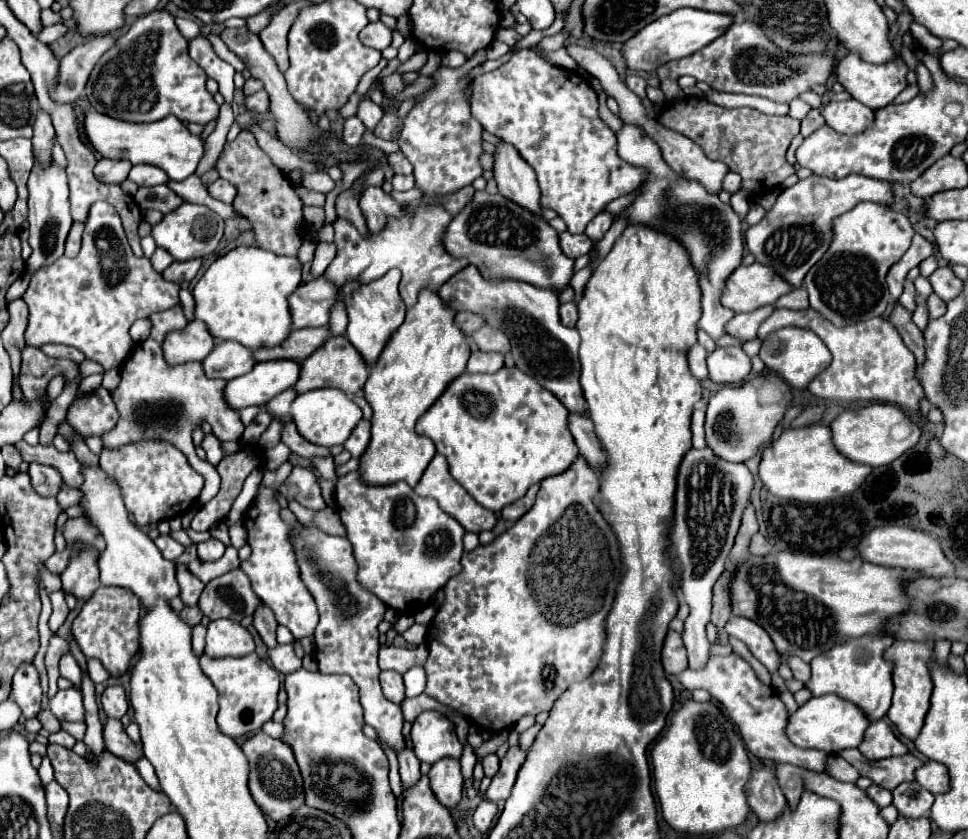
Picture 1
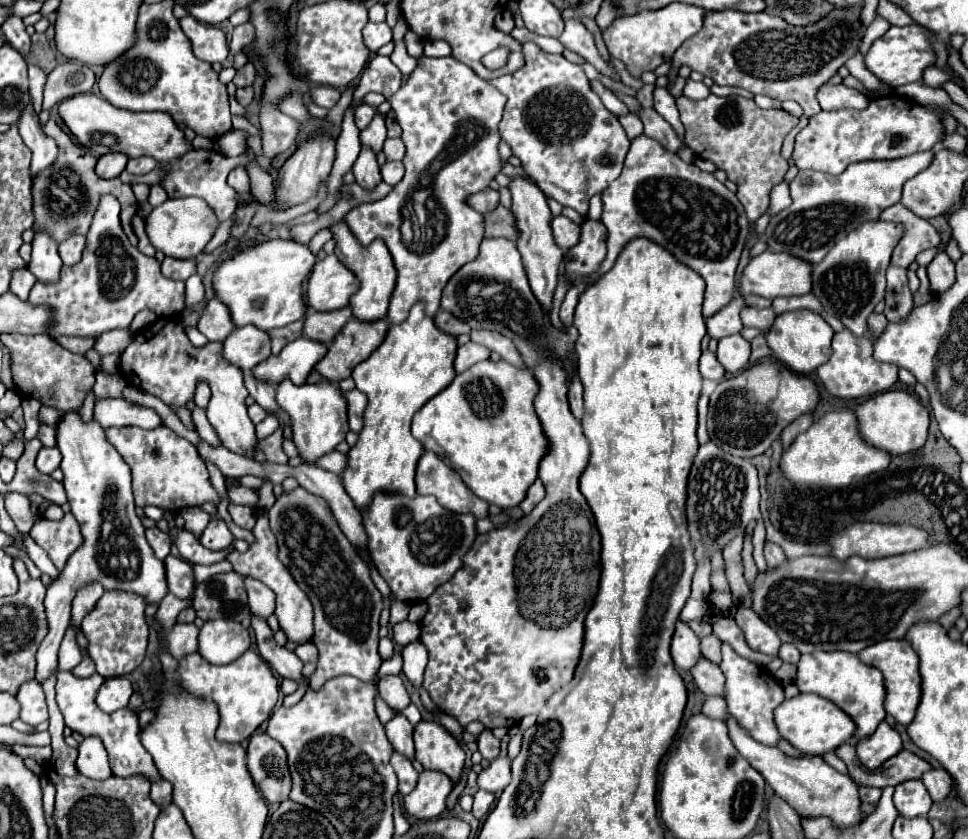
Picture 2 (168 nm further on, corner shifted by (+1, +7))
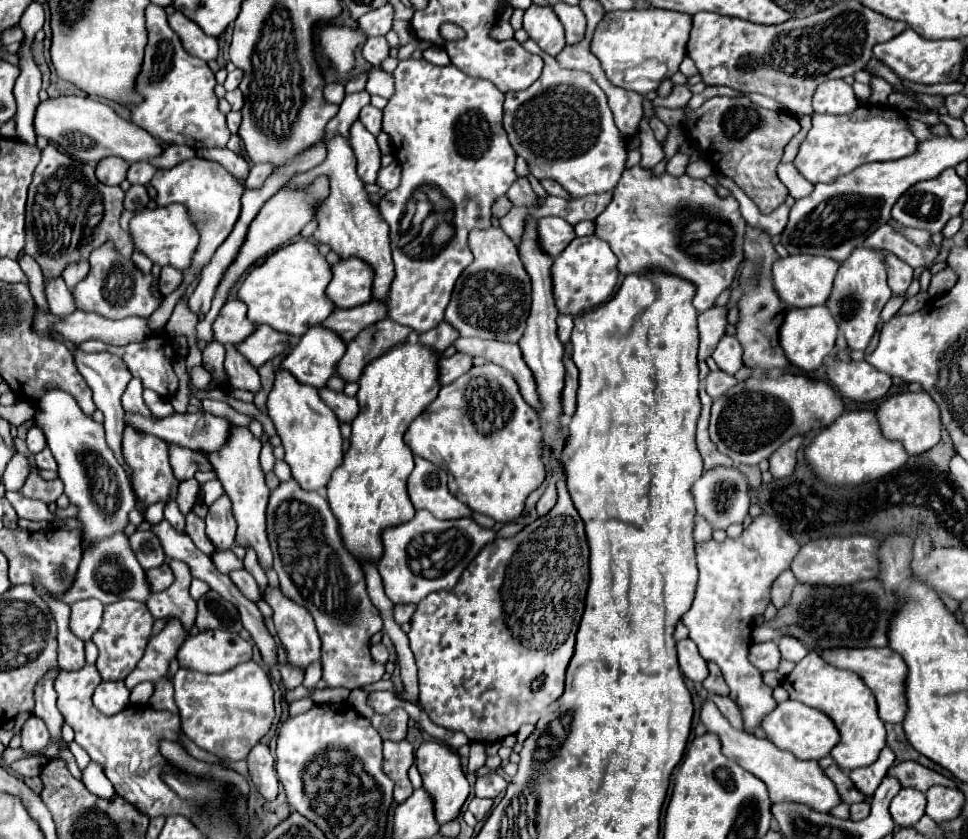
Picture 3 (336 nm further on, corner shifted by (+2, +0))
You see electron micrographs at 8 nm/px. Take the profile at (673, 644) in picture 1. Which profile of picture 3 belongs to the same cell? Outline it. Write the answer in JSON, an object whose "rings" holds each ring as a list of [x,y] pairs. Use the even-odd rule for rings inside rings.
{"rings":[[[683,639],[677,643],[677,651],[679,651],[679,667],[683,675],[691,681],[705,681],[709,669],[707,669],[707,661],[699,655],[697,645],[691,639]]]}

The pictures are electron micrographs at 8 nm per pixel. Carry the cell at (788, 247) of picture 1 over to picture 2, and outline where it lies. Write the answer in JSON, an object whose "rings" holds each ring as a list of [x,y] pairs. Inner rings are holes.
{"rings":[[[934,152],[914,154],[910,158],[898,158],[894,162],[860,162],[850,164],[842,174],[832,176],[814,170],[802,170],[790,182],[792,204],[770,218],[768,228],[762,234],[762,240],[772,252],[794,254],[800,260],[810,264],[820,262],[826,256],[826,250],[844,238],[854,226],[860,226],[866,220],[874,220],[888,206],[894,206],[902,198],[902,186],[906,180],[922,172]]]}

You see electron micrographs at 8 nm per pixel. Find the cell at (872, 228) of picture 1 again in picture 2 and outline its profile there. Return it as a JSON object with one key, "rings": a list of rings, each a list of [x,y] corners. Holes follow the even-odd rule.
{"rings":[[[862,222],[848,236],[838,240],[824,260],[812,268],[812,294],[830,316],[836,316],[856,336],[866,332],[866,318],[874,312],[876,304],[884,300],[886,268],[902,234],[904,226],[900,222]]]}

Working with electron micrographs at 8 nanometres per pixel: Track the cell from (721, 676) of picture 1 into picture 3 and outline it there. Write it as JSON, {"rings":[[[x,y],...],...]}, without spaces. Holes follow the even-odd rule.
{"rings":[[[761,513],[749,527],[735,539],[715,541],[709,539],[697,545],[699,585],[693,607],[683,615],[683,625],[689,629],[689,637],[699,647],[705,661],[719,665],[729,689],[731,699],[739,705],[747,731],[759,727],[761,719],[775,709],[773,689],[761,681],[761,673],[749,663],[751,625],[757,615],[763,615],[771,603],[773,581],[789,569],[791,561],[799,553],[799,543],[781,527],[777,517]]]}

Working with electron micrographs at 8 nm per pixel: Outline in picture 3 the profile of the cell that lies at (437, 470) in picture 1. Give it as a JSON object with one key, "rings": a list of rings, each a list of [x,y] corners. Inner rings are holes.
{"rings":[[[415,457],[415,469],[407,479],[407,491],[409,499],[415,509],[427,509],[439,519],[461,519],[461,517],[471,517],[471,511],[467,509],[465,503],[455,499],[449,489],[447,489],[447,471],[443,467],[433,465],[431,461],[423,457]]]}

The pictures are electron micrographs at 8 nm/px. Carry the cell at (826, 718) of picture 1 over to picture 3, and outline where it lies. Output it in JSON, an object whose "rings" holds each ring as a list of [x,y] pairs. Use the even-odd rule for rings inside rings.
{"rings":[[[793,699],[777,703],[777,707],[761,721],[761,729],[765,731],[767,739],[773,745],[777,745],[779,749],[791,751],[797,759],[815,759],[815,761],[819,761],[821,757],[829,755],[831,749],[839,741],[839,733],[837,733],[833,721],[825,713],[821,713],[813,707],[807,707],[799,701],[793,701]]]}

